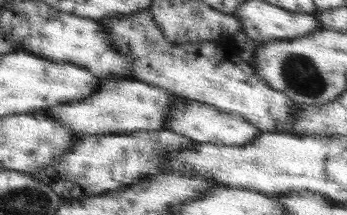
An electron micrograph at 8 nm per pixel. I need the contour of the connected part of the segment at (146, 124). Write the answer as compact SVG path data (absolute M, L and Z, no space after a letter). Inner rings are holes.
M122 79L118 82L106 82L96 93L80 101L60 103L60 105L42 110L50 112L52 118L56 118L62 126L74 130L76 134L128 134L140 130L162 130L168 113L172 111L172 105L178 99L182 103L188 100L164 88L140 80Z

